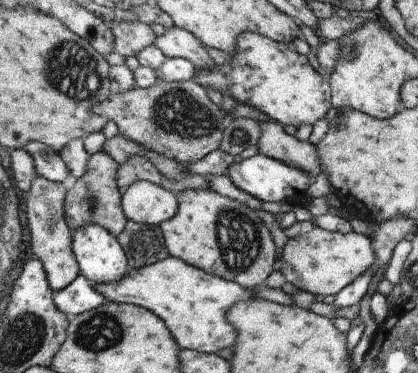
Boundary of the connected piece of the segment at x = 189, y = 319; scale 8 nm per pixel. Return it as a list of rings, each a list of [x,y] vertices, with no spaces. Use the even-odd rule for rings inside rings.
[[[173,256],[151,266],[131,269],[123,280],[113,284],[97,284],[95,288],[114,302],[135,303],[158,313],[166,320],[183,348],[197,348],[198,351],[215,354],[223,348],[231,348],[237,338],[237,330],[227,322],[227,308],[255,297],[255,292],[251,292],[250,288],[239,286]]]

